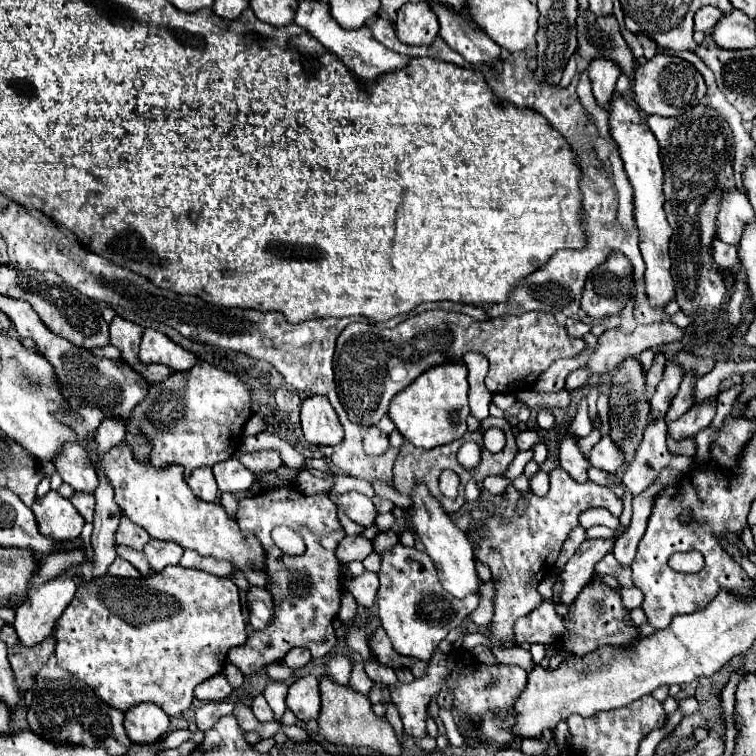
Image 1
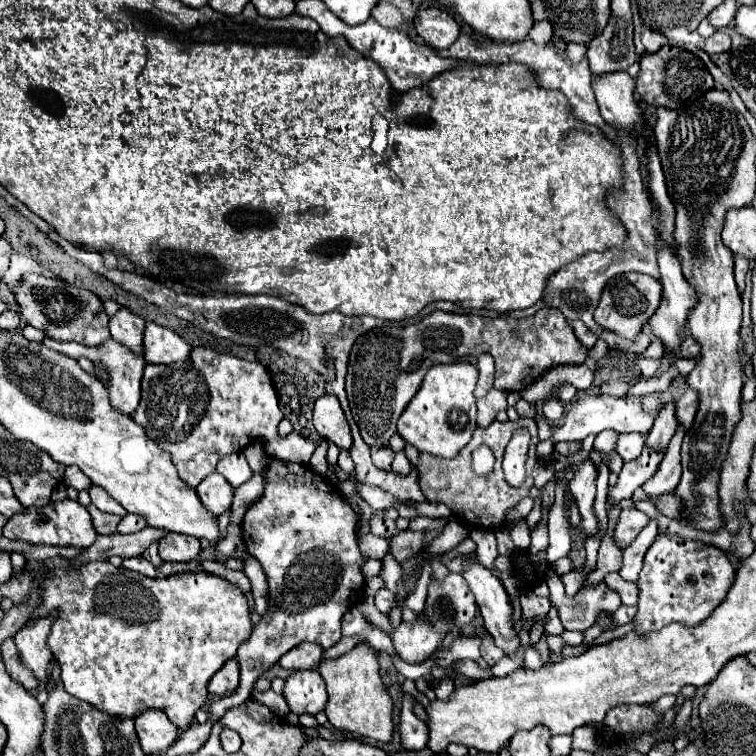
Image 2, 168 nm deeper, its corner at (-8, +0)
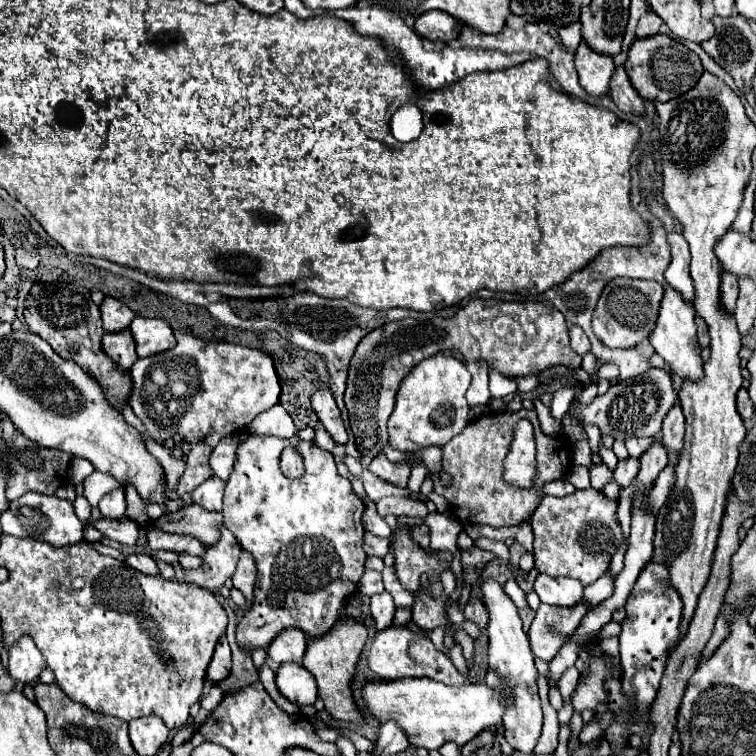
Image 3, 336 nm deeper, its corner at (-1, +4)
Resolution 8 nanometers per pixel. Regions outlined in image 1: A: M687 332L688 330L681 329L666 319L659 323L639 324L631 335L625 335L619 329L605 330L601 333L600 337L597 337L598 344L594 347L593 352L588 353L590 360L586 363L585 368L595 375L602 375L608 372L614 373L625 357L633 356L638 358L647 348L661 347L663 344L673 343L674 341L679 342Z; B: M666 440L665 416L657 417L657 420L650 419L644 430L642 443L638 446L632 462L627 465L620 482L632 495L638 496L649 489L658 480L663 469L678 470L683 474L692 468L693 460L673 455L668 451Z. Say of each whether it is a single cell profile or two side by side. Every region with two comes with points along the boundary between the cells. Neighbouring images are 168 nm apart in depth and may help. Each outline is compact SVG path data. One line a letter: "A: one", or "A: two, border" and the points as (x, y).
A: one
B: one

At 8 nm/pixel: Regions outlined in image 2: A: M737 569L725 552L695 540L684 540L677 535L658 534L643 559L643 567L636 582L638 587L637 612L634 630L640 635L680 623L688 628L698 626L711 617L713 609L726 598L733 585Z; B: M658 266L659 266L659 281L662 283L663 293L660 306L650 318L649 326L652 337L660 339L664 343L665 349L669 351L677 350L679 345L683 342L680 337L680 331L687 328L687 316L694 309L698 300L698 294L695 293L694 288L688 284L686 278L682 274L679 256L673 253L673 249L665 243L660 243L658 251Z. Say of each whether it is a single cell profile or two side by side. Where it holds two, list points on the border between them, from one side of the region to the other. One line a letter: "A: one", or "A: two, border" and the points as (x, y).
A: one
B: one

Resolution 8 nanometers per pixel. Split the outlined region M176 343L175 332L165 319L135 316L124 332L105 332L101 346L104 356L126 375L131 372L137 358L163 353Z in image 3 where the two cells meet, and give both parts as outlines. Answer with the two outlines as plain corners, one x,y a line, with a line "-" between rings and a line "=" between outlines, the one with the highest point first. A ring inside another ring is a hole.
135,316
129,330
136,344
138,358
163,353
177,343
175,332
165,319
=
129,329
121,333
106,333
103,335
102,352
116,368
126,375
137,361
136,344

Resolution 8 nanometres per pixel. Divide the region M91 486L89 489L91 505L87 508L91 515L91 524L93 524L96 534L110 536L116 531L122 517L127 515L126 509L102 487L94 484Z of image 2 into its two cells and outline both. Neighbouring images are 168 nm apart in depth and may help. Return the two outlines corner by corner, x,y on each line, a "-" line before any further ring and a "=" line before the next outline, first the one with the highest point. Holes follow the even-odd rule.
94,484
91,486
89,489
91,504
96,506
98,510
119,515
120,517
127,515
126,509
124,509
118,501
114,500
114,497
111,497
102,487
98,487
=
89,505
87,508
91,515
91,524
95,529
95,533
102,536
110,536
116,531
118,523
122,521
122,517
111,513
100,511
94,505

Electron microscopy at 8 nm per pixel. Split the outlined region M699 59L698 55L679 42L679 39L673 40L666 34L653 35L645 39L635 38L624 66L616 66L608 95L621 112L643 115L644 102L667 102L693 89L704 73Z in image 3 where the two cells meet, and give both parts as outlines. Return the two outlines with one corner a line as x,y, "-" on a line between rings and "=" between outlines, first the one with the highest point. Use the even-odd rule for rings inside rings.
666,34
653,35
645,39
634,39
624,63
629,82
644,102
667,102
683,96
695,87
703,76
704,68
698,55
685,47
679,39
673,40
=
616,66
614,77
611,78
608,95
623,113
632,113
633,115
643,115
645,113
644,100
639,97
631,82
629,82
629,76
624,66

